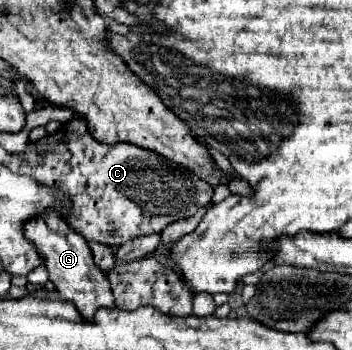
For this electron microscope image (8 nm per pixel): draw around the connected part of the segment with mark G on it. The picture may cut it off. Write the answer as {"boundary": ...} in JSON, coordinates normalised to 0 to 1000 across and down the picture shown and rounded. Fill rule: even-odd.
{"boundary":[[[162,611],[111,617],[71,640],[71,674],[105,703],[111,726],[128,743],[139,771],[139,800],[156,811],[162,834],[207,863],[241,914],[264,914],[281,880],[321,880],[327,857],[315,840],[315,811],[293,771],[281,771],[264,749],[264,726],[236,674],[224,674],[207,651],[196,651]]]}

